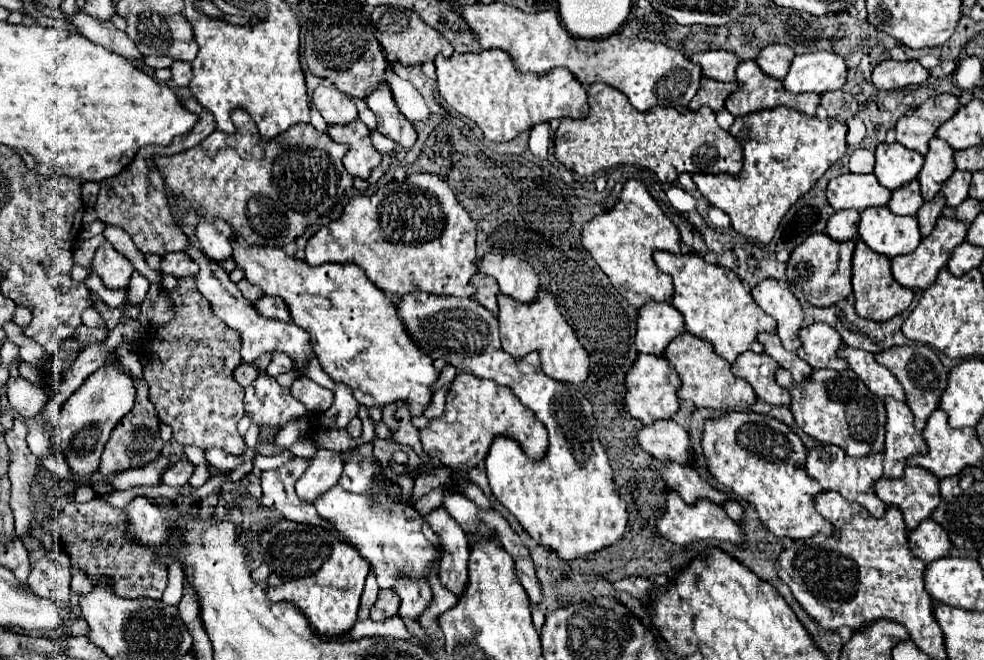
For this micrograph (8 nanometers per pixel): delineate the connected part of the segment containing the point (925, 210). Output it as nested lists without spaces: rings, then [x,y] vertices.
[[[940,192],[934,196],[934,200],[924,202],[924,204],[920,206],[916,218],[918,218],[918,226],[920,226],[922,236],[928,236],[928,234],[932,232],[932,228],[934,228],[938,216],[942,214],[942,208],[944,208],[944,206],[946,206],[946,198],[944,198]]]

